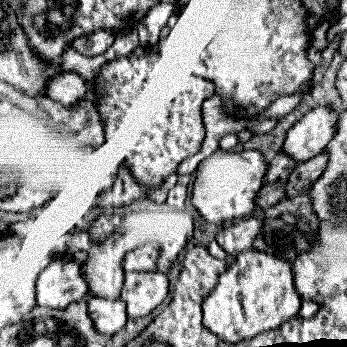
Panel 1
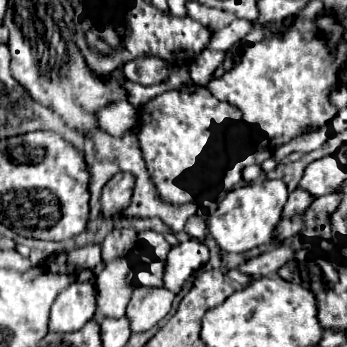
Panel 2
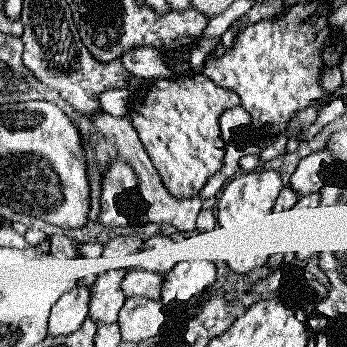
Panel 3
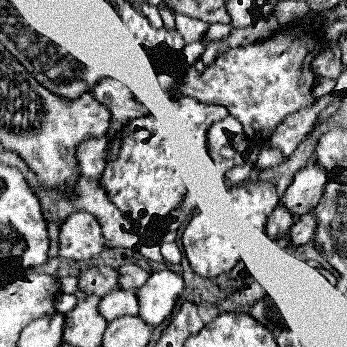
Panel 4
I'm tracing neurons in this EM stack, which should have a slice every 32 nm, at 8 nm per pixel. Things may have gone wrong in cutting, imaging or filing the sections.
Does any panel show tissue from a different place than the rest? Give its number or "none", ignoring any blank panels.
none

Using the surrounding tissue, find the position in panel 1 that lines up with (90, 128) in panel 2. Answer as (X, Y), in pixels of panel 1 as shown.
(45, 101)

